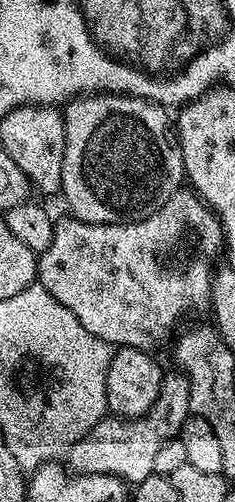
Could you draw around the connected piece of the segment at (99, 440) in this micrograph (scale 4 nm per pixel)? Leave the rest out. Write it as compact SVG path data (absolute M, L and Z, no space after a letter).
M181 373L163 374L160 397L144 413L135 419L107 417L99 421L80 441L68 449L68 467L75 475L114 475L127 484L136 485L144 477L154 474L156 457L169 439L179 438L182 423L190 418L190 386Z

